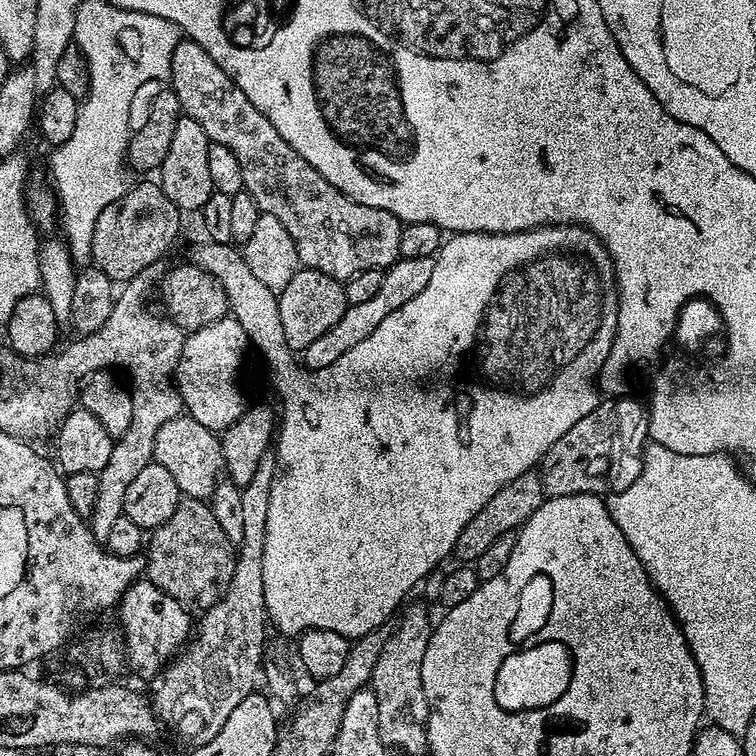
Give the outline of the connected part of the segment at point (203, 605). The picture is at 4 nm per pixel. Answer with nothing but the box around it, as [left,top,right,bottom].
[146,499,237,610]

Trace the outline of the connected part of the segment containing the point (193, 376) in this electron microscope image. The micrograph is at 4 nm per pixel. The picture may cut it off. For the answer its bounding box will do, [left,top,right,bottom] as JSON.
[176,315,250,434]

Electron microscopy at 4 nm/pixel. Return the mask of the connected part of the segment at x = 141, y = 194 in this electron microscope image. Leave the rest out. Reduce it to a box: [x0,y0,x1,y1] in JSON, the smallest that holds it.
[91,183,182,282]

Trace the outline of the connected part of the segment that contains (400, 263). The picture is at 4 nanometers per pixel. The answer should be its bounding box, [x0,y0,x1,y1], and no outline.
[303,256,435,368]

